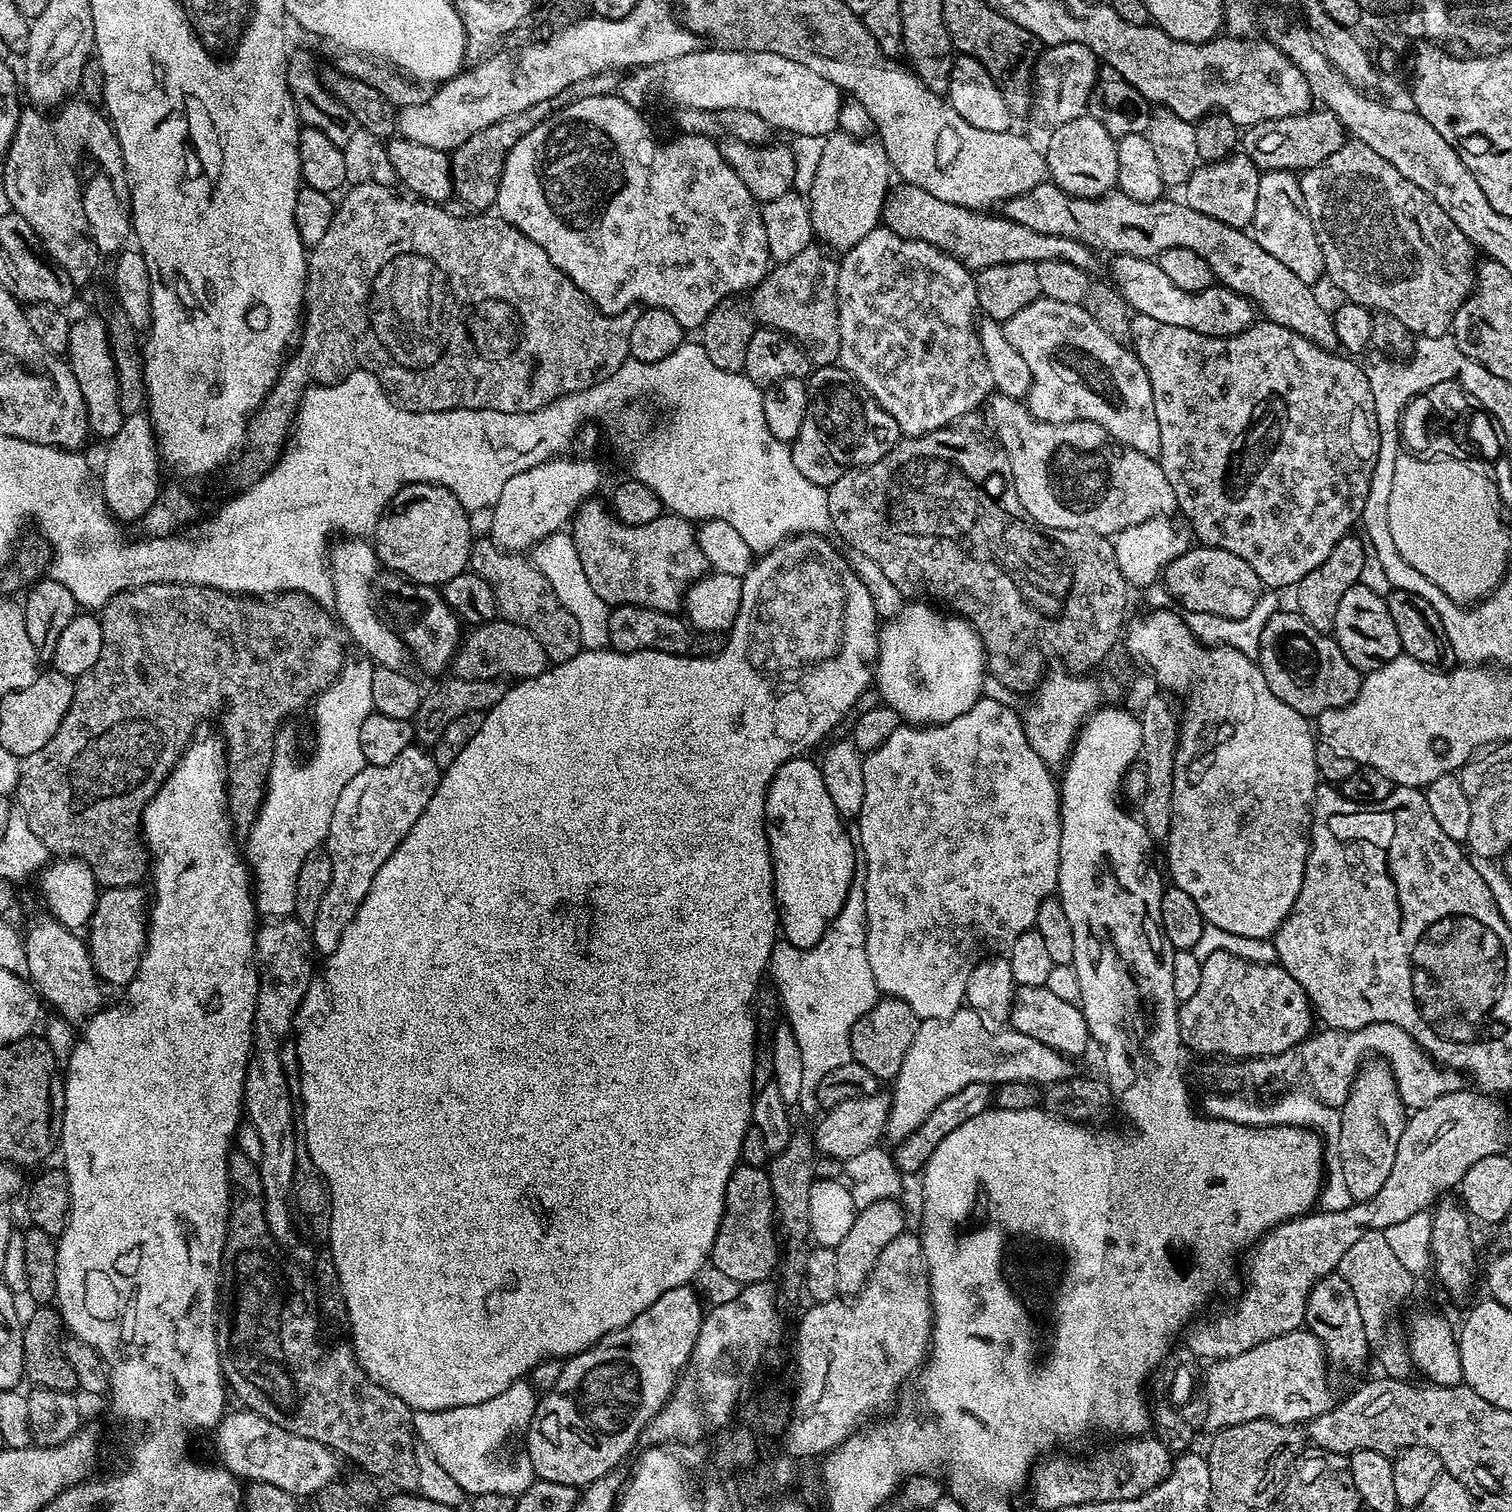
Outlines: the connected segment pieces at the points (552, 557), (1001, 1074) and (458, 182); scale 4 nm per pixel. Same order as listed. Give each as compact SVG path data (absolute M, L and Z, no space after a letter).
M561 530L550 534L531 549L530 559L538 570L550 582L550 586L556 591L559 600L576 613L580 621L580 642L588 650L604 650L609 647L608 642L608 614L610 605L598 594L594 594L594 586L590 586L590 578L586 578L586 570L582 570L582 558L578 558L576 543L572 541L567 531Z
M962 1006L945 1020L917 1023L910 1050L906 1050L906 1058L902 1058L902 1066L890 1084L887 1139L899 1142L914 1134L942 1098L958 1094L958 1090L970 1086L970 1082L995 1086L1031 1080L1037 1086L1047 1086L1077 1075L1078 1068L1071 1064L1073 1061L1067 1055L1009 1026L991 1032L984 1022L981 1013Z
M616 72L596 74L590 78L584 78L582 82L574 82L574 86L562 90L562 94L558 94L553 100L538 102L538 106L530 106L530 110L510 114L510 118L502 118L498 122L494 122L494 126L486 126L486 130L478 130L478 134L474 134L474 138L466 138L466 142L462 142L462 146L458 146L451 153L451 179L454 181L455 195L460 195L461 202L469 204L472 210L491 209L496 202L506 158L510 154L510 150L514 150L514 144L520 138L530 134L530 130L534 130L534 126L538 126L540 122L548 119L559 108L564 108L582 98L611 96L617 91L617 88Z

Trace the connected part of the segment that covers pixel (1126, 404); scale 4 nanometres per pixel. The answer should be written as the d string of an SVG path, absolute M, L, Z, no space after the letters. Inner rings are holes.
M1045 298L1030 302L1014 318L1003 321L1006 342L1022 354L1022 362L1030 366L1032 389L1026 403L1035 420L1046 424L1065 424L1075 420L1089 420L1102 426L1119 444L1155 457L1160 450L1158 442L1158 418L1154 418L1154 400L1149 379L1142 362L1127 343L1110 338L1081 304L1058 302Z

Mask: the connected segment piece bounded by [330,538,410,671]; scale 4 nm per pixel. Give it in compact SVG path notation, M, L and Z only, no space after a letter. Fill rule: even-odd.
M360 538L341 540L344 541L337 548L335 545L330 552L335 615L343 631L347 633L350 640L352 635L353 642L364 651L361 653L371 660L373 665L389 667L390 670L401 670L405 667L404 663L409 663L410 653L403 638L378 611L378 604L374 599L374 585L378 577L376 549L371 543Z

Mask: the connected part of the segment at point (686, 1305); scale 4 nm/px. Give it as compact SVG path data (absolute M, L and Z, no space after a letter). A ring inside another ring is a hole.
M683 1284L674 1290L666 1290L662 1298L642 1310L629 1324L606 1334L584 1352L567 1357L554 1386L539 1397L532 1419L526 1425L526 1460L532 1465L533 1473L546 1482L562 1482L579 1489L609 1472L617 1471L621 1467L619 1464L627 1458L628 1451L635 1446L636 1439L645 1435L648 1423L669 1403L671 1396L668 1395L676 1379L679 1376L681 1379L691 1361L705 1315L701 1293L695 1287Z

